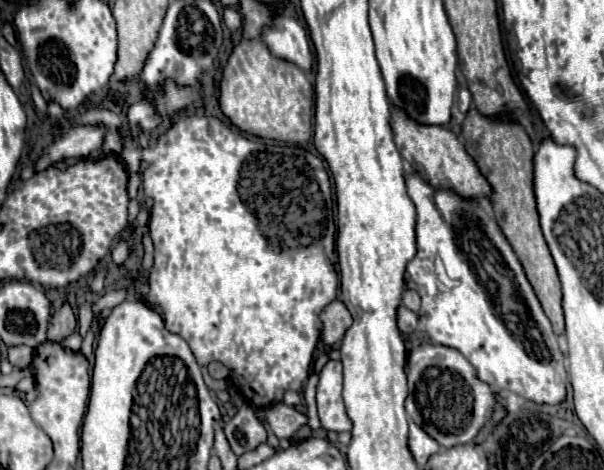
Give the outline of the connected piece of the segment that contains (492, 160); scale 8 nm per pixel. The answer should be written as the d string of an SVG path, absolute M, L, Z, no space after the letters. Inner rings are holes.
M476 109L466 113L462 123L462 135L466 139L466 151L474 157L480 173L490 183L492 191L488 201L492 205L494 217L502 227L508 243L512 245L514 253L518 255L530 285L534 287L546 317L552 321L554 333L564 333L564 311L562 311L562 285L558 277L558 269L550 255L550 249L542 237L538 211L536 211L536 197L534 197L534 149L518 121L502 121L502 119L488 119L480 115ZM478 141L480 147L476 151L470 149L470 143Z

